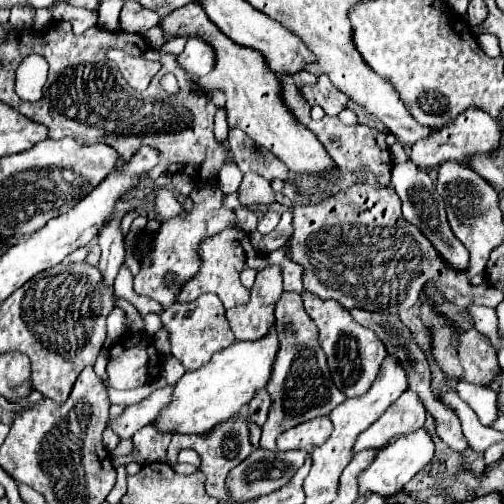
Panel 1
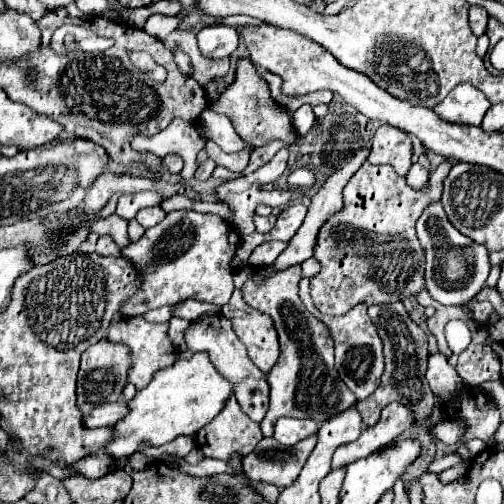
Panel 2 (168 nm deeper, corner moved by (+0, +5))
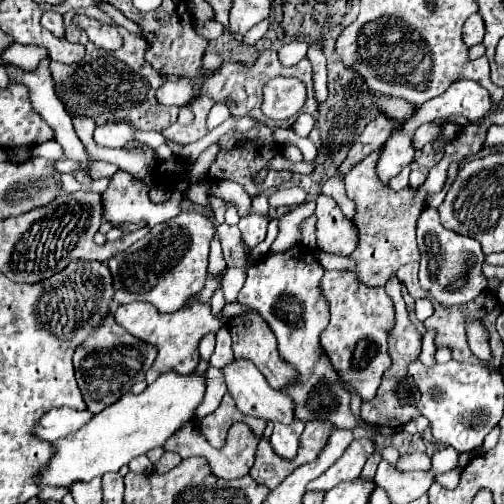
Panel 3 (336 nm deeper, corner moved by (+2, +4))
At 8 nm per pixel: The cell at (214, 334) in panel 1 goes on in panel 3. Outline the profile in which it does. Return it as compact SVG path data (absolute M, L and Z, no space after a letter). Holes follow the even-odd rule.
M235 358L227 366L223 366L221 372L225 376L227 392L233 396L233 400L237 404L237 410L241 414L263 418L267 422L283 422L283 424L293 422L293 400L289 396L285 396L281 390L271 388L253 362L247 362L243 358Z

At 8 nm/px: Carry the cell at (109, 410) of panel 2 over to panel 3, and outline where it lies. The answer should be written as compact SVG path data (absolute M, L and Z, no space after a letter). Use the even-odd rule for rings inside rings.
M55 408L41 418L41 422L35 428L35 434L43 440L55 442L57 438L65 438L67 434L77 432L91 418L93 418L93 412L89 412L89 410L77 412L71 408Z

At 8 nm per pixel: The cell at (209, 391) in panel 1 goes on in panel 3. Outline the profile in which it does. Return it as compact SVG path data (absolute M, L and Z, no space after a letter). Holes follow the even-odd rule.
M169 370L141 394L129 392L121 396L113 406L95 414L93 420L81 430L53 442L57 454L43 472L41 486L69 488L77 480L89 482L107 472L119 472L119 468L129 464L133 458L165 446L165 442L181 430L185 422L195 420L195 410L205 396L205 386L205 378L195 372L177 374L175 370Z

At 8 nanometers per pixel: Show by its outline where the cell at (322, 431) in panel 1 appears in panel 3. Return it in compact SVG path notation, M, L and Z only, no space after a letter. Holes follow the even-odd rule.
M295 420L293 424L275 424L275 430L271 434L271 446L273 450L283 456L283 458L293 458L297 454L297 446L299 446L299 436L303 434L305 422Z

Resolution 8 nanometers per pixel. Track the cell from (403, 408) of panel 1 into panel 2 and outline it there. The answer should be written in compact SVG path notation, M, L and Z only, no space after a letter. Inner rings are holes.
M399 403L387 405L383 409L377 425L363 429L363 433L357 441L341 445L335 451L331 469L347 467L349 463L353 463L357 459L363 459L363 457L369 457L371 453L381 451L383 447L391 445L399 433L407 431L413 425L413 421L415 421L415 417L411 415L411 411L405 405L399 405Z

